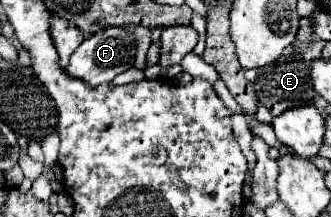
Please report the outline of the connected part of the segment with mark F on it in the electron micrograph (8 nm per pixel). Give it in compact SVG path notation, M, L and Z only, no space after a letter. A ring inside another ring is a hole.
M106 27L106 29L102 29L102 33L98 31L92 37L82 41L82 45L72 53L70 63L64 67L64 73L68 77L80 79L80 81L94 87L94 85L100 85L100 83L108 83L118 73L130 69L132 63L134 63L134 55L136 55L134 37L130 33L126 33L122 27Z

